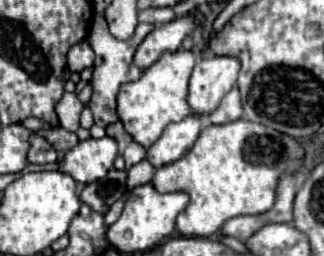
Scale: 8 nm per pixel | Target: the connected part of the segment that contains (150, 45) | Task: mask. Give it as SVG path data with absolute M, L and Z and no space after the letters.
M183 16L177 18L173 22L155 26L155 30L139 44L137 52L135 52L135 66L145 70L149 68L163 52L175 52L181 48L181 42L187 34L191 34L191 30L195 28L195 22L191 16Z

